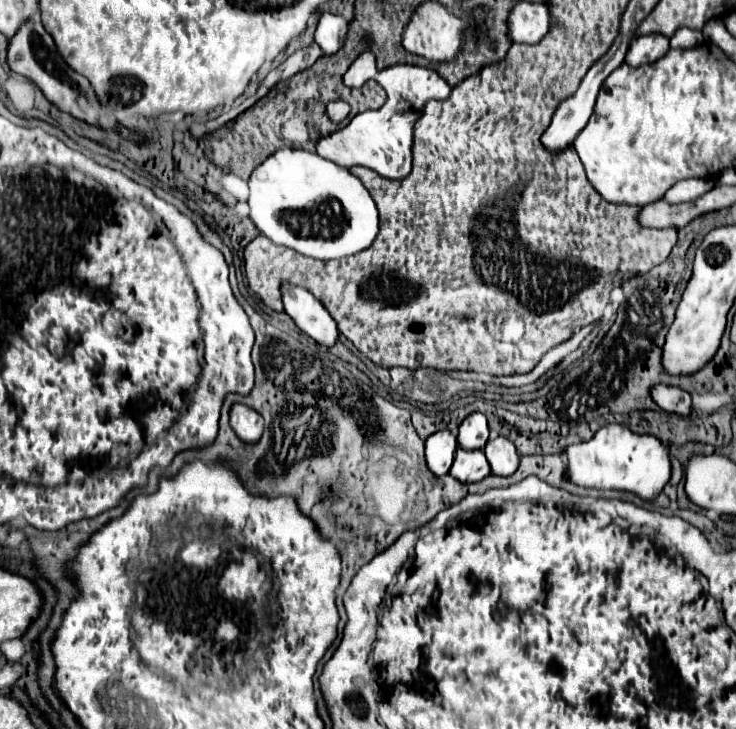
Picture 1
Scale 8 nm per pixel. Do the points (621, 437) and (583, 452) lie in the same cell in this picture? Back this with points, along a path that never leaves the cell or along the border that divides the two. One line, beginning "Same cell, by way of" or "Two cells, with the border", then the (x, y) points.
Same cell, by way of (601, 449)

